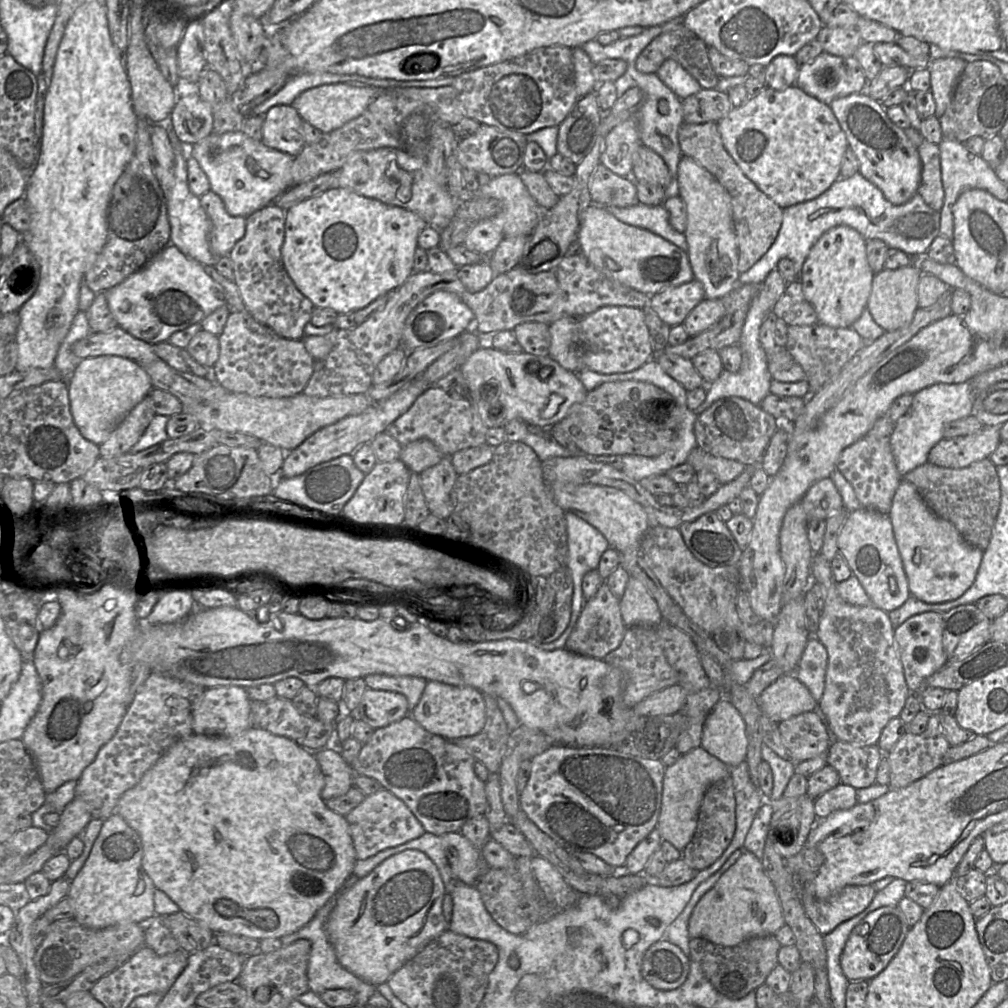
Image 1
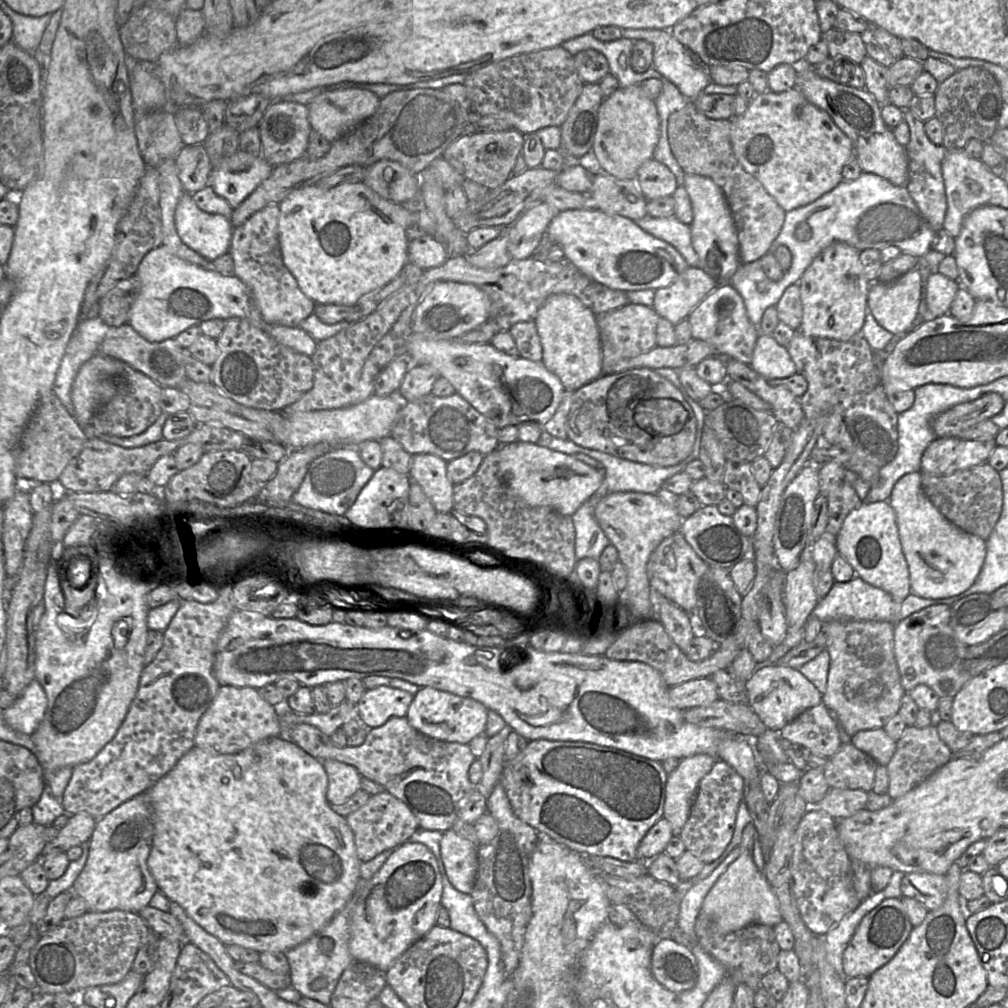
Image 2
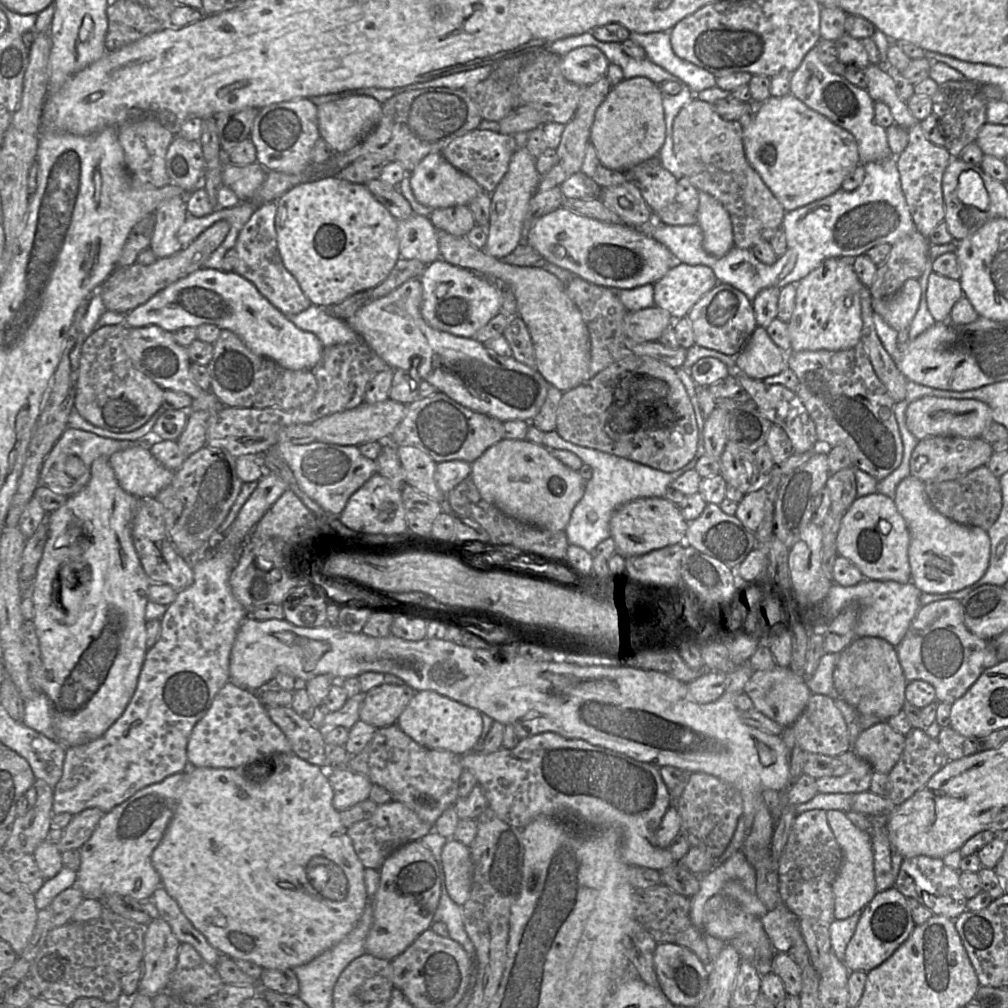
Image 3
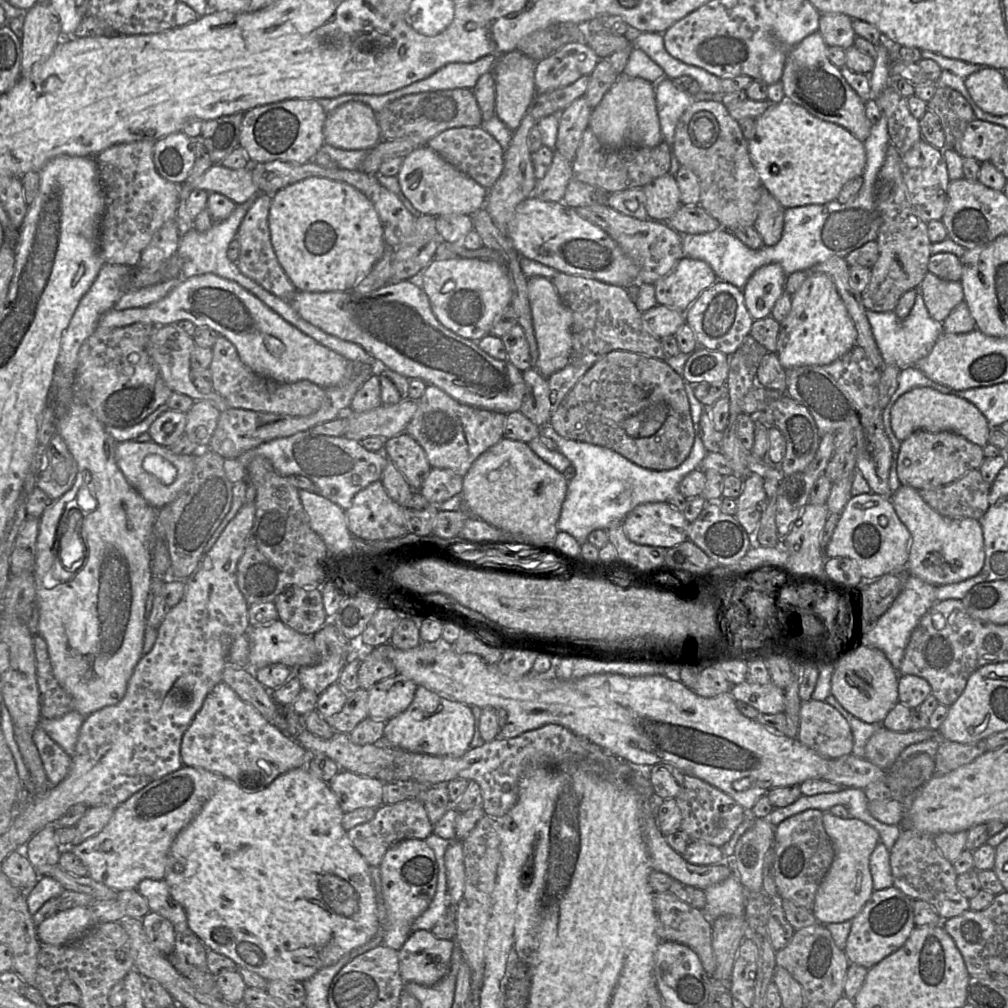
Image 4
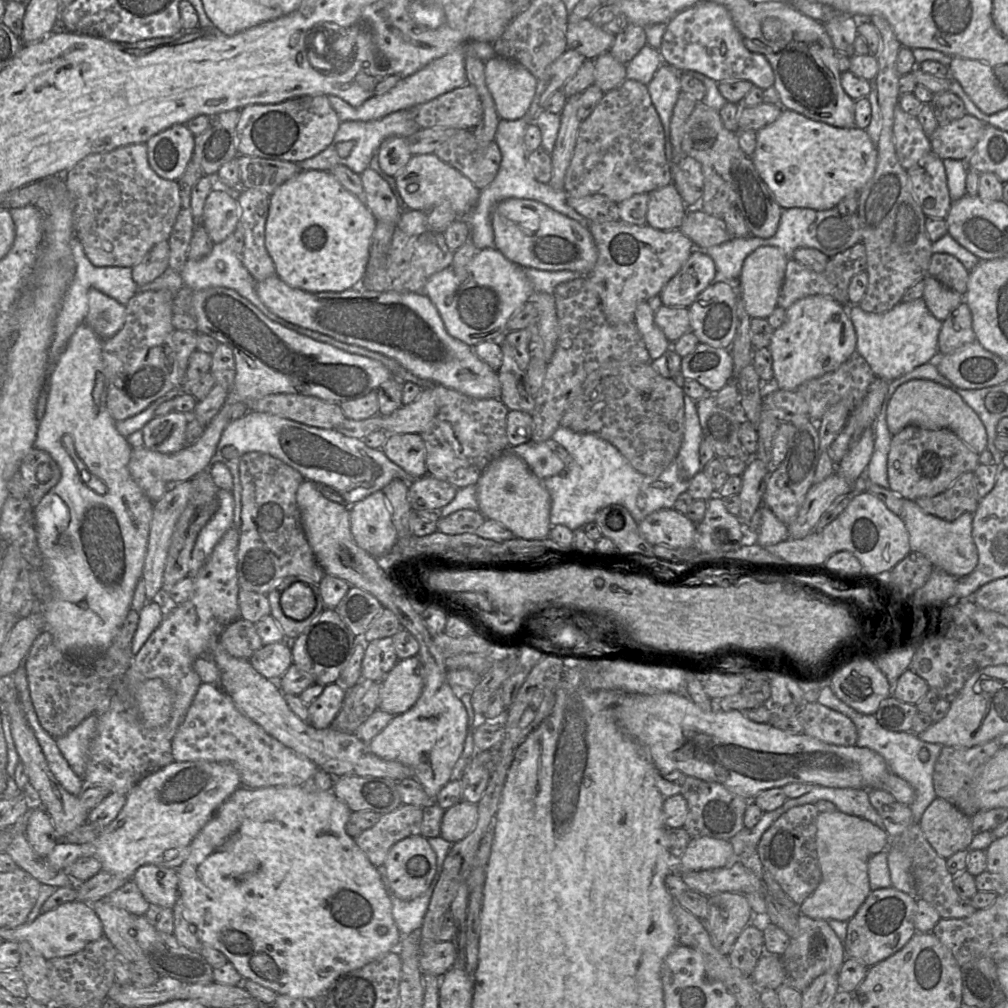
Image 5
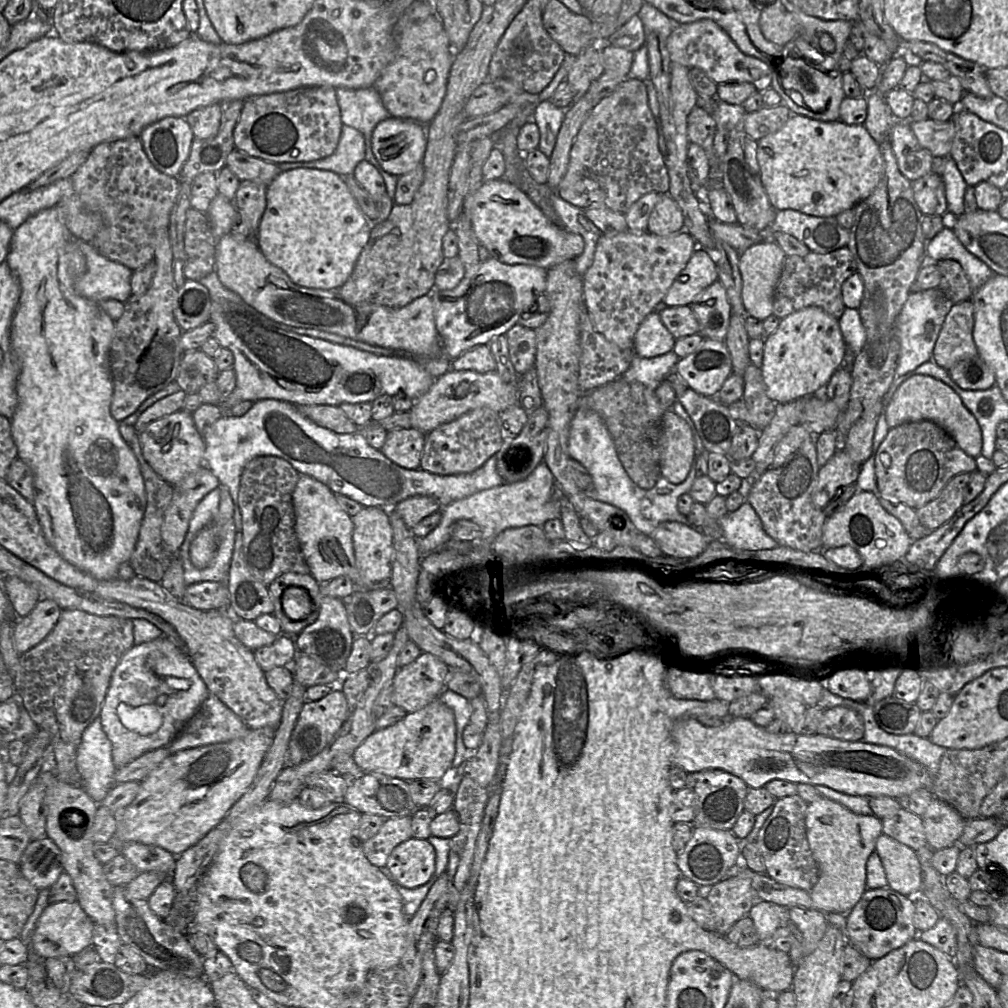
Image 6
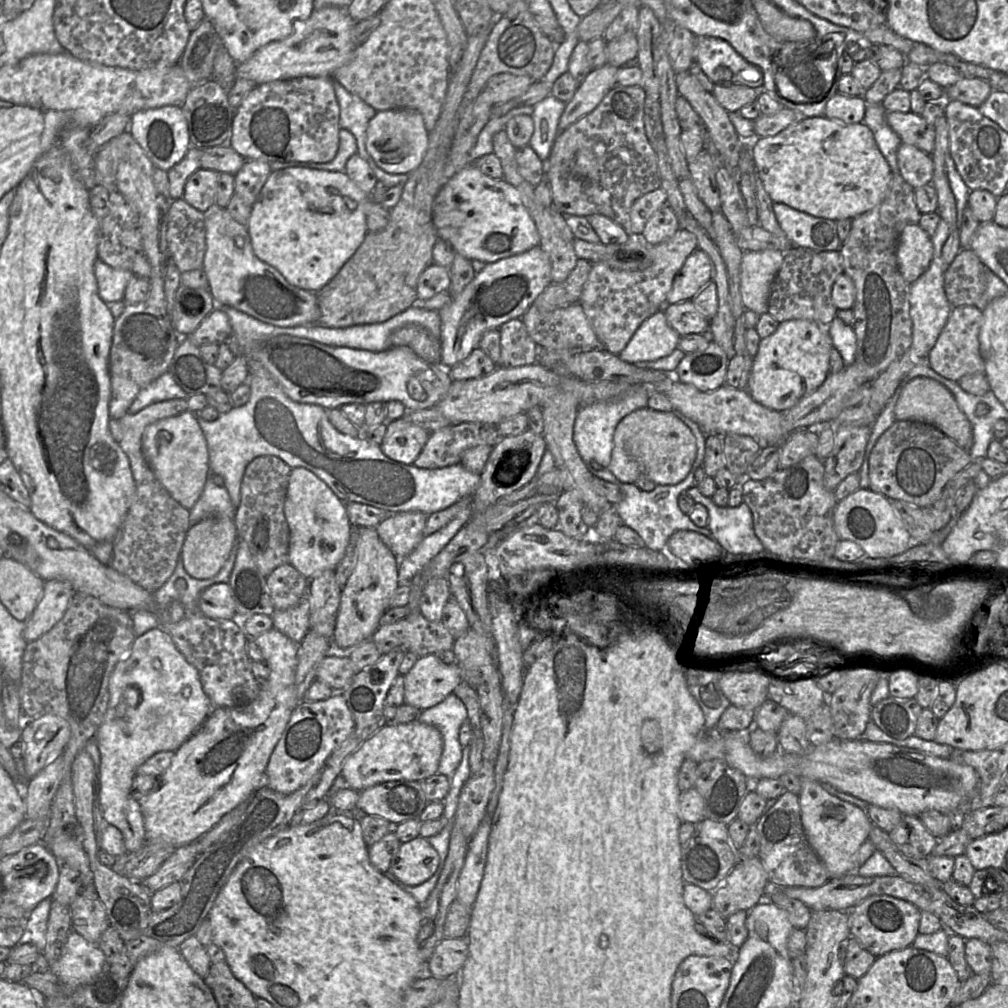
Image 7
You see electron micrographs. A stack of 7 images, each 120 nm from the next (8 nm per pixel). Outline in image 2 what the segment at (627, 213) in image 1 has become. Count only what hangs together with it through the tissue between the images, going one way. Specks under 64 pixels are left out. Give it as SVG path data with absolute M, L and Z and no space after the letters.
M647 214L634 222L645 232L676 248L688 266L699 267L699 257L692 246L690 225L681 222L675 215L652 217Z

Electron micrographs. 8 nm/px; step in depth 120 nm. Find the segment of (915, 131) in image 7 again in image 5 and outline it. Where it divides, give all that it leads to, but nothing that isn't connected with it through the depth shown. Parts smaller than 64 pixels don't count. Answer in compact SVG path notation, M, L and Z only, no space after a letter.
M966 114L947 125L939 125L929 136L932 153L940 159L966 161L984 132L985 122Z

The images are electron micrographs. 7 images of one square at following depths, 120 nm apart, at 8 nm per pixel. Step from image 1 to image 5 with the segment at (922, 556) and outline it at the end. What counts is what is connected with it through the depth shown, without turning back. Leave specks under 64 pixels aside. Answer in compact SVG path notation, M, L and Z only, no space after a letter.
M904 499L900 516L909 534L910 550L923 554L934 566L954 577L963 577L971 573L978 564L978 552L972 538L973 513L963 513L954 521L946 521L925 513L913 500Z

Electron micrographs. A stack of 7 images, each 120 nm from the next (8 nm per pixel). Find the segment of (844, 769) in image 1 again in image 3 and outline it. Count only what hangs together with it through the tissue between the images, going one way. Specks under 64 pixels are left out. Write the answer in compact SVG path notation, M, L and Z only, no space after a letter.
M859 758L845 775L822 777L816 780L818 793L862 793L869 791L874 774L872 766Z

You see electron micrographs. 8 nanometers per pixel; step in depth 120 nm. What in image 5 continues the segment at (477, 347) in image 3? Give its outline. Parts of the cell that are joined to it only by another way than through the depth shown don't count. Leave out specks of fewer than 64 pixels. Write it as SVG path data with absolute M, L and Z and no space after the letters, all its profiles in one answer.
M277 275L257 282L256 291L267 308L287 322L383 354L395 360L424 383L440 384L477 399L499 399L501 395L497 371L482 361L474 353L473 347L448 334L437 309L423 292L376 292L365 290L360 284L341 292L308 292L289 286Z

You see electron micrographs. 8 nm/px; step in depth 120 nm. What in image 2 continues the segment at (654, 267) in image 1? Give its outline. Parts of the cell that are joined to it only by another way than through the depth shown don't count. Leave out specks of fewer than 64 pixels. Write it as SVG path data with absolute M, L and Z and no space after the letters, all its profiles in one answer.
M596 207L556 212L547 226L546 234L554 244L558 244L563 249L564 257L582 273L616 290L627 292L667 287L688 267L684 257L676 248L645 232L634 220L621 215L608 214Z

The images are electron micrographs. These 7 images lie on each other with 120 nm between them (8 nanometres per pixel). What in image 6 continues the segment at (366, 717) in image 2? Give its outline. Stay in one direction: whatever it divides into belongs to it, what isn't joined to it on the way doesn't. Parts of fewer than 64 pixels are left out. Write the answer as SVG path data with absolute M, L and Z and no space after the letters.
M422 652L392 679L391 701L407 713L418 711L437 699L446 689L451 669L438 657Z

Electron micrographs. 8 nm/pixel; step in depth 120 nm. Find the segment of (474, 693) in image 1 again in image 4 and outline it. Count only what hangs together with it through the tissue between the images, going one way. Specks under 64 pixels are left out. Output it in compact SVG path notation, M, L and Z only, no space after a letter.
M418 686L410 706L386 722L381 743L413 753L460 757L469 750L473 735L474 716L468 705Z

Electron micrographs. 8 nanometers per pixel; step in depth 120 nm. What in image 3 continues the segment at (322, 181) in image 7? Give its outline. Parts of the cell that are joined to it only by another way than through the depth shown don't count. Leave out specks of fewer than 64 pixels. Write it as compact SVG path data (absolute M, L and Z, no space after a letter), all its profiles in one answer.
M329 176L299 184L276 200L275 229L278 250L286 269L296 278L313 305L328 308L349 296L383 282L401 257L398 219L380 203L365 184Z

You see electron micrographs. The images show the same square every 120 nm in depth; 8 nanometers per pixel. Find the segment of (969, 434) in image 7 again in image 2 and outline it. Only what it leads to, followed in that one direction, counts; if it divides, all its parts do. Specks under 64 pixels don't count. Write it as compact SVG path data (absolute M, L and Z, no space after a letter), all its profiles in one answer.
M990 392L971 402L957 404L937 415L931 422L937 438L959 437L969 427L997 415L1003 410L1004 399Z

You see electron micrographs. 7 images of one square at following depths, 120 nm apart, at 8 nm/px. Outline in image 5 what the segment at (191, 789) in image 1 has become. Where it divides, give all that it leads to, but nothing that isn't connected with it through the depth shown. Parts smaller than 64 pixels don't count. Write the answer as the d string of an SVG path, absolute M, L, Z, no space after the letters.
M302 786L257 789L239 787L195 836L187 858L177 868L178 892L184 902L185 917L196 926L200 942L221 951L243 978L251 979L277 994L311 999L324 998L324 1006L328 990L338 977L395 950L402 935L392 916L389 893L384 887L376 867L346 831L346 823L351 813L349 807L340 801L332 790L309 793Z

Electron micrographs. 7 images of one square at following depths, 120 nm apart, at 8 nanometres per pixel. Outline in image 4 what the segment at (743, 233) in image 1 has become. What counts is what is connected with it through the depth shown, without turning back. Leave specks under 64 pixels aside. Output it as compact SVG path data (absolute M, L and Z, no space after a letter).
M720 99L692 102L677 122L673 151L680 165L697 175L699 205L718 220L722 228L731 231L741 225L754 225L762 181L751 162L748 140Z

